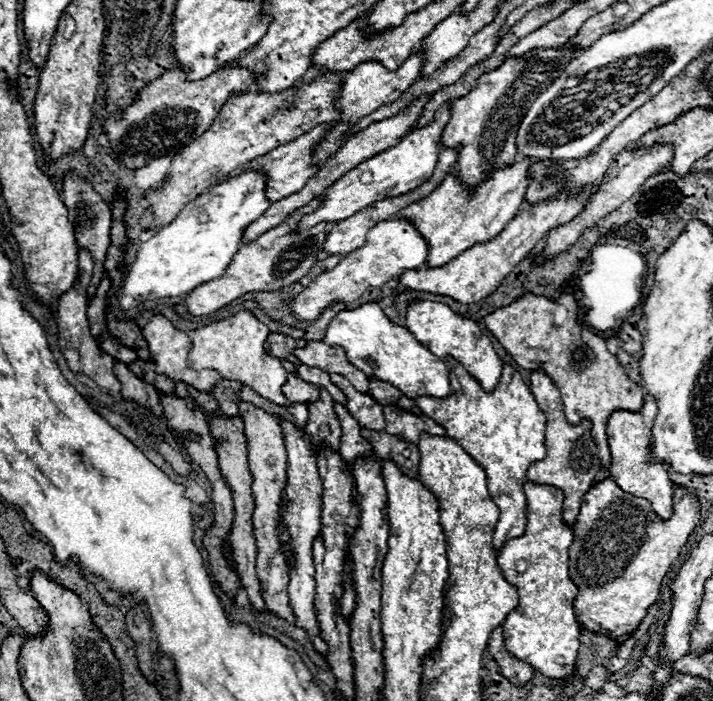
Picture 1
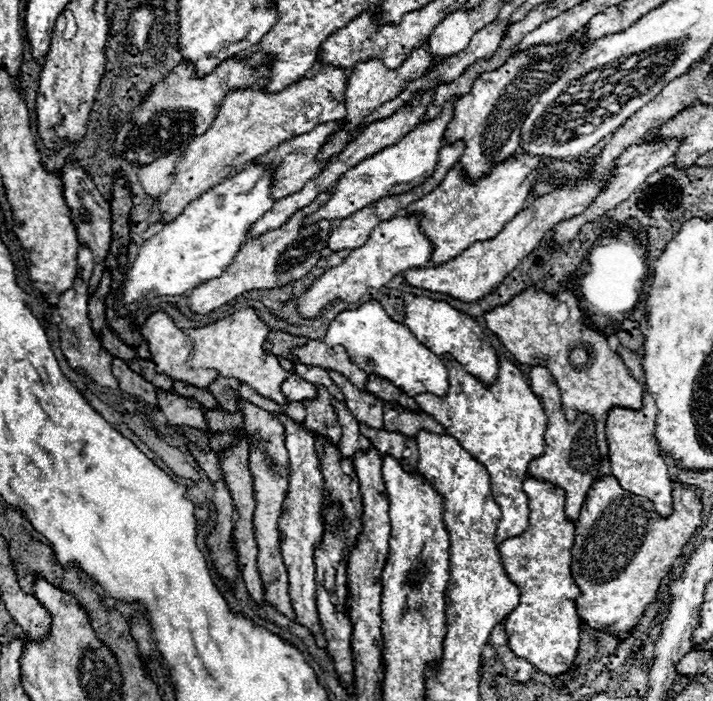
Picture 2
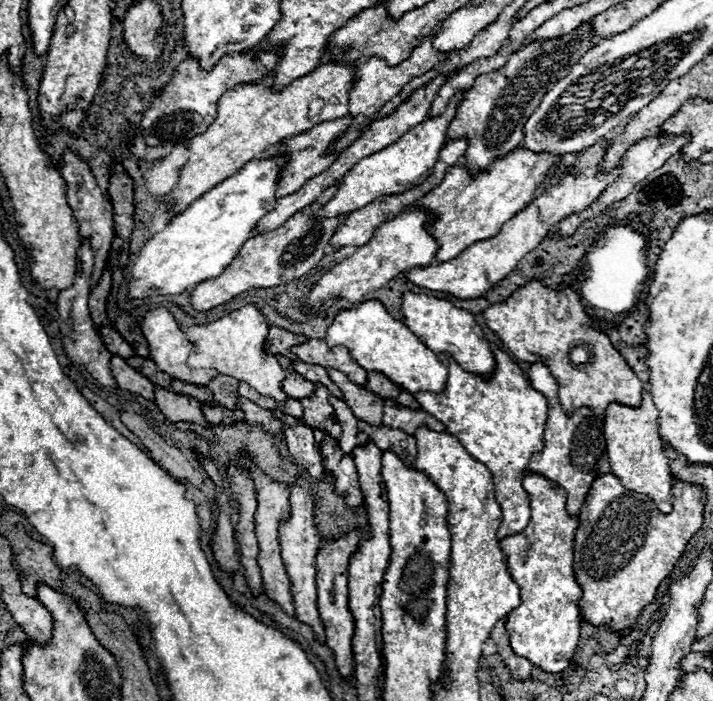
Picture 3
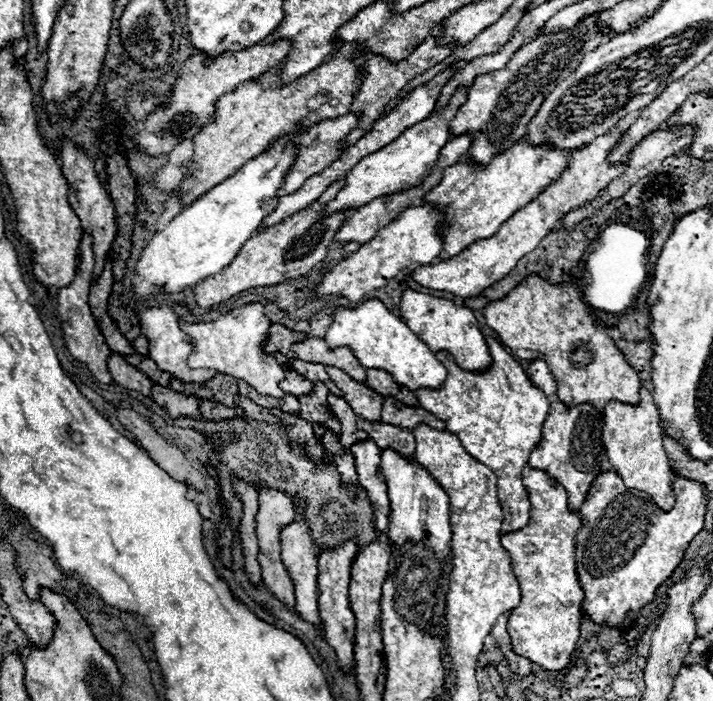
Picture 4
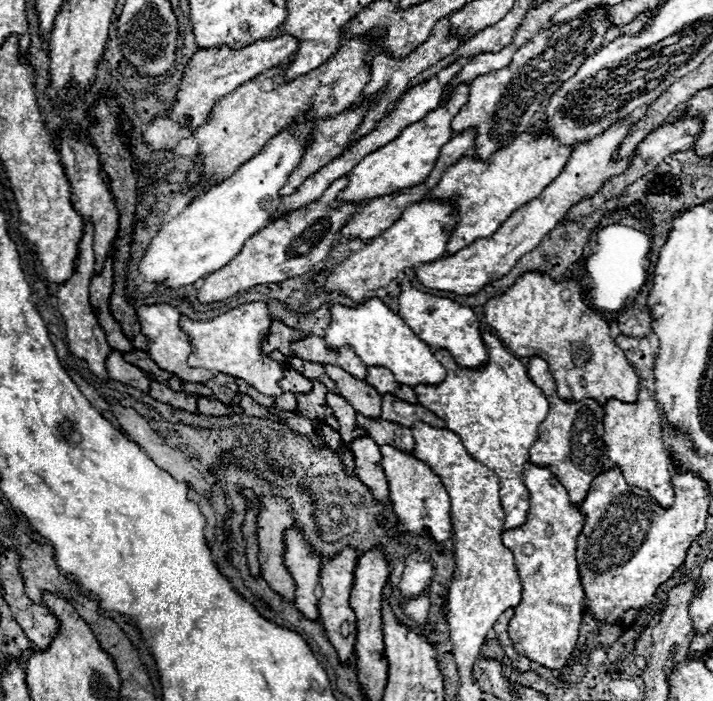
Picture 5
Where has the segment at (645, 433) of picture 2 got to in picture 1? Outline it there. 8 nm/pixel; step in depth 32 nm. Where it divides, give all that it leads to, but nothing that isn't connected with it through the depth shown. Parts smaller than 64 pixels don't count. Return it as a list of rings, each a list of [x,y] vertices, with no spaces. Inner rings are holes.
[[[650,394],[644,396],[644,406],[640,412],[630,410],[614,410],[608,418],[608,446],[610,446],[610,476],[618,480],[618,486],[634,496],[642,496],[652,502],[654,512],[660,518],[672,516],[672,490],[674,484],[668,478],[668,468],[662,462],[650,462],[650,432],[654,426],[654,418],[658,414],[656,402]]]

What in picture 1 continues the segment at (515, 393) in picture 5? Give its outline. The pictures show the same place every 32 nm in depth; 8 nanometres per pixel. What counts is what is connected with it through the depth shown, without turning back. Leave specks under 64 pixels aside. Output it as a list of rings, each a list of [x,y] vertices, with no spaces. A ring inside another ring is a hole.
[[[446,356],[442,360],[450,372],[450,396],[418,396],[416,404],[426,416],[444,426],[446,434],[456,438],[456,442],[486,470],[488,490],[492,492],[490,496],[500,508],[500,518],[494,530],[494,546],[500,550],[506,540],[518,538],[526,530],[526,494],[522,486],[526,482],[526,470],[530,464],[546,454],[546,416],[542,414],[520,372],[510,364],[504,364],[496,388],[492,392],[486,392],[478,380],[470,376],[452,356]]]

